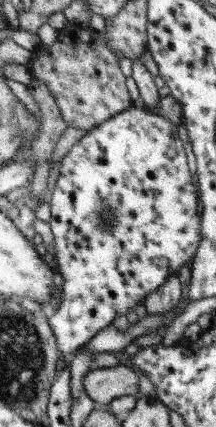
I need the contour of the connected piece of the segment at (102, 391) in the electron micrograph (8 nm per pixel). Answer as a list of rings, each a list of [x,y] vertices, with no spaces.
[[[132,366],[94,369],[86,375],[85,388],[94,401],[109,404],[119,397],[136,396],[140,391],[140,377],[141,373]]]

